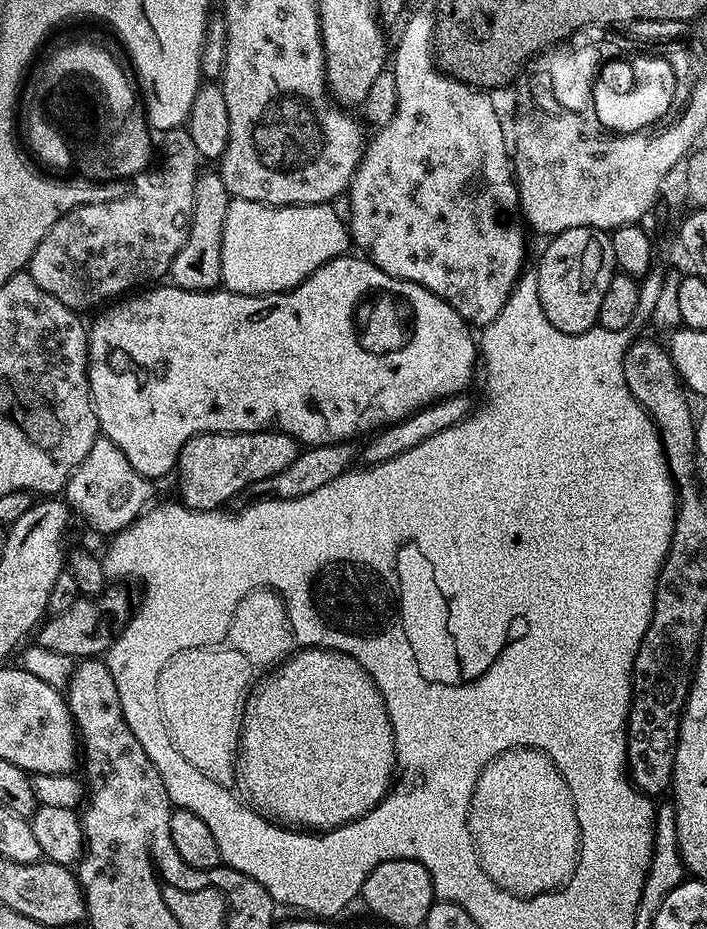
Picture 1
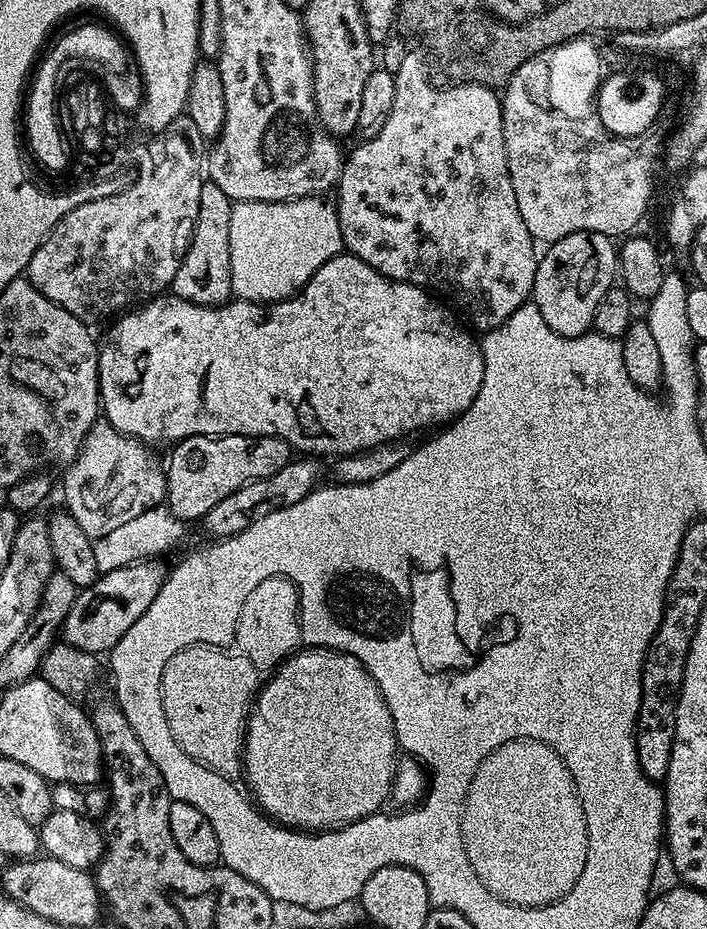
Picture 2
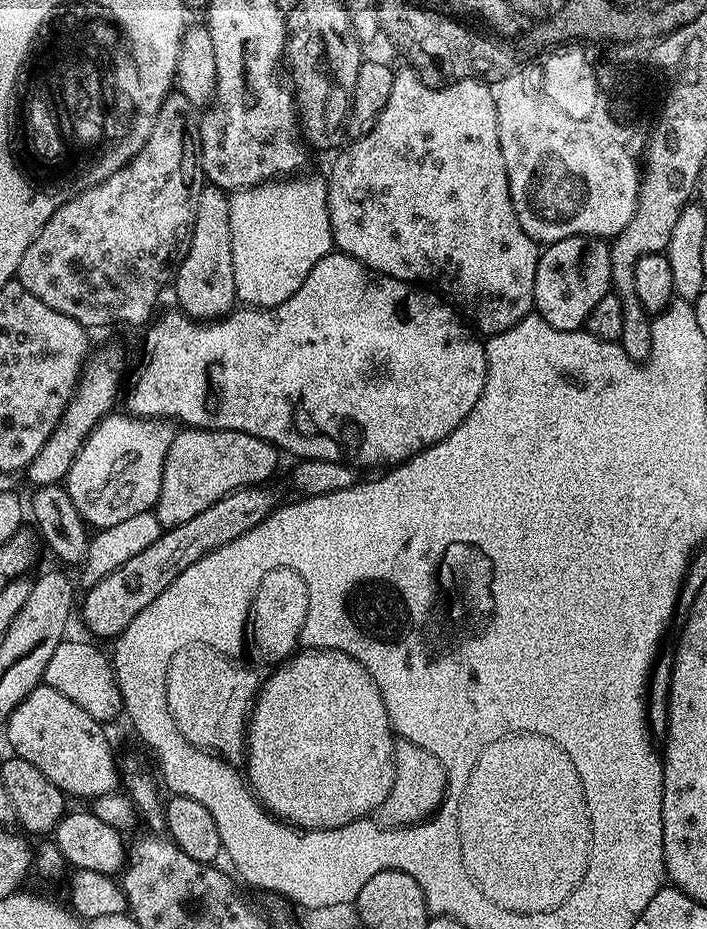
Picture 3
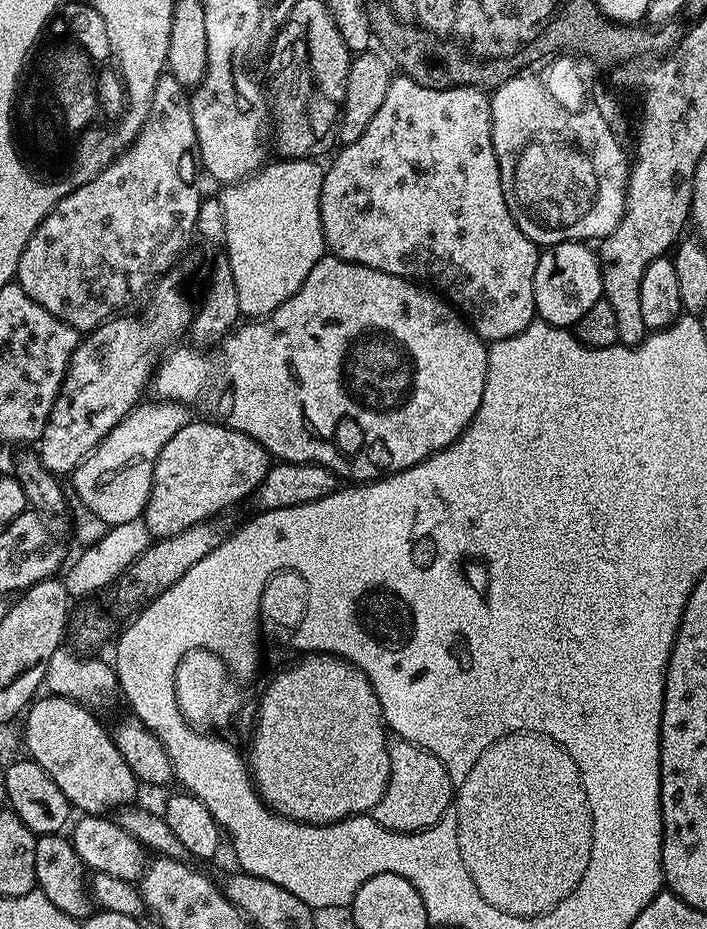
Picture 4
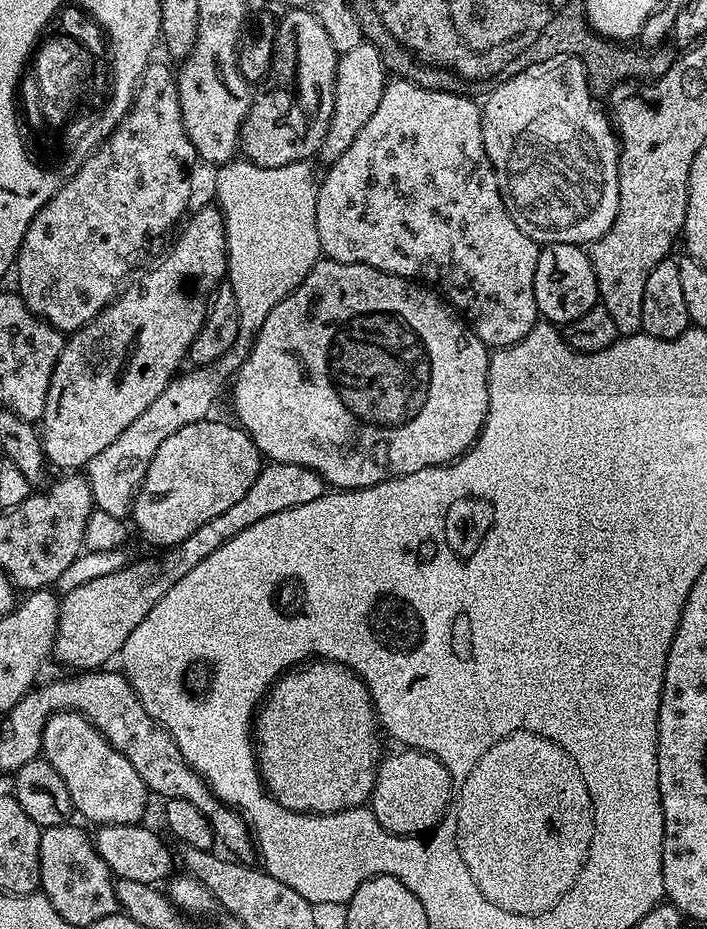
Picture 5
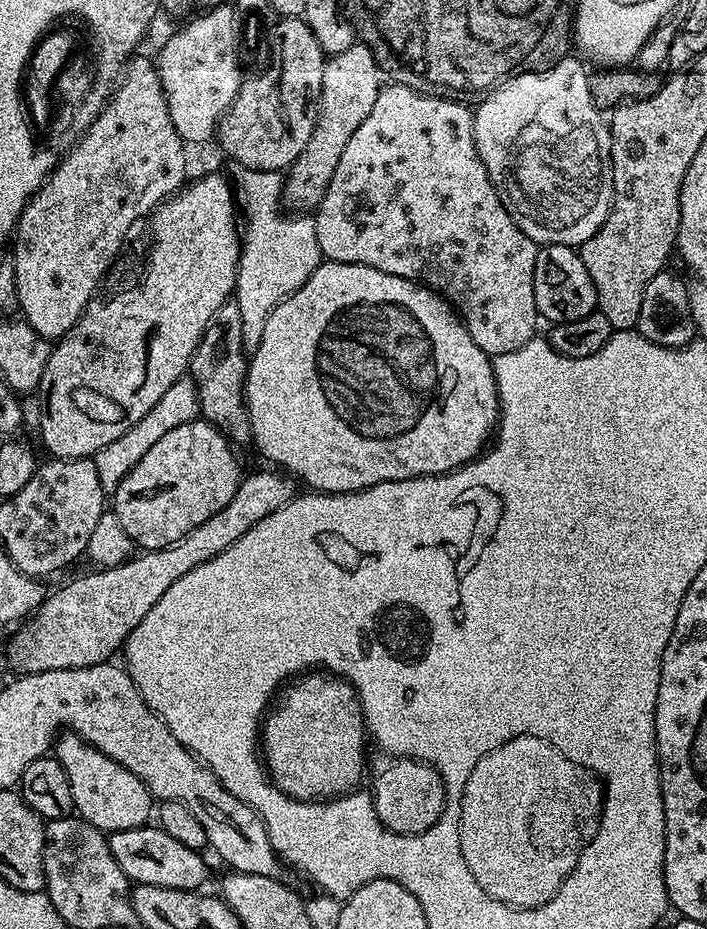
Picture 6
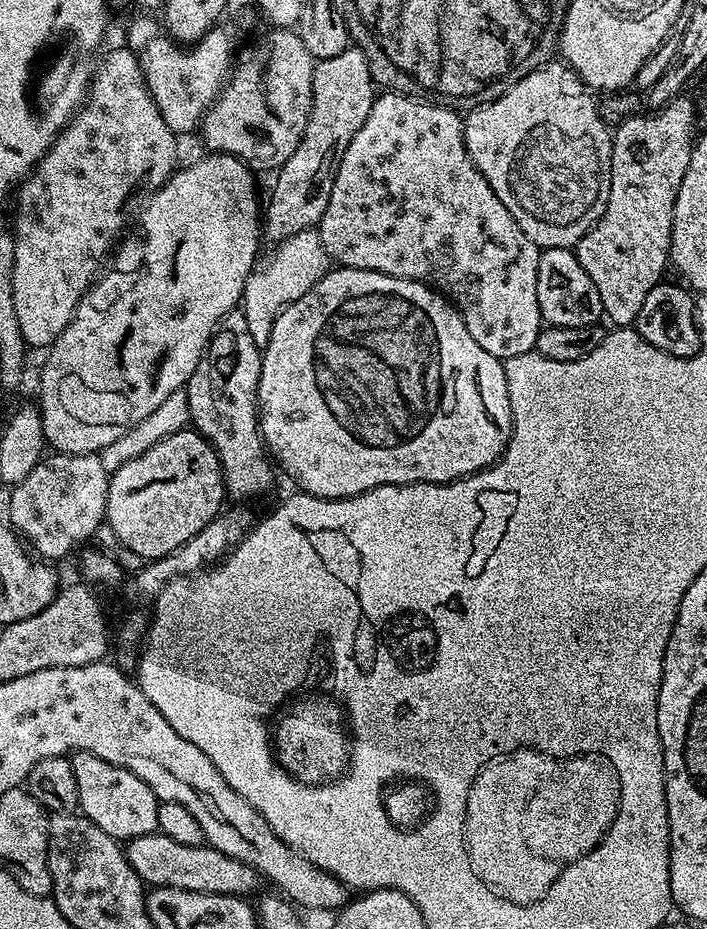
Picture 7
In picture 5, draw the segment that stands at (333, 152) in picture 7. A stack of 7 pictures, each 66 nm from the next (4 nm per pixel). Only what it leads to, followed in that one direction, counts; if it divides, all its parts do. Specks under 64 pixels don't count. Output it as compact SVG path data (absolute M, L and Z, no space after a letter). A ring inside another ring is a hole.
M362 42L354 46L354 50L339 53L334 82L334 110L330 118L330 126L326 130L326 138L318 153L319 159L325 160L325 165L330 166L335 160L342 158L346 150L350 150L350 142L358 138L358 130L362 130L362 126L370 122L370 114L378 110L378 102L382 102L385 83L384 59L373 44Z

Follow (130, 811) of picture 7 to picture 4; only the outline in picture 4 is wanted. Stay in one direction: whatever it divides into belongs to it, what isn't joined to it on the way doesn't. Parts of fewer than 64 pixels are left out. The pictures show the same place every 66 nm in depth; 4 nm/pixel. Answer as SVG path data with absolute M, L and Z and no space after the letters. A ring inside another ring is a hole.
M42 696L28 704L22 720L25 753L54 778L73 809L81 813L98 816L131 805L137 799L138 781L126 758L122 758L113 733L100 725L91 707L62 696Z

